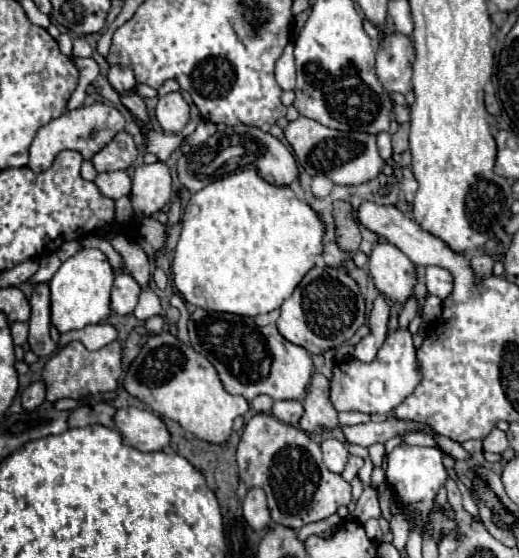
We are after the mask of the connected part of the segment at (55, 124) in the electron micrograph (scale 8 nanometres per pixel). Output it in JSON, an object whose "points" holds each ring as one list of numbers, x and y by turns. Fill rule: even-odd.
{"points":[[91,104,91,106,81,106,77,110,65,112,59,118,53,118,49,124,45,124,31,148,29,148,29,168,33,172,43,172,53,164,53,158,61,152,61,150,77,150,85,160,91,160,103,146,107,146,113,136,117,132,121,132,125,126,125,118,121,116,121,112,115,106,107,106,107,104]]}

